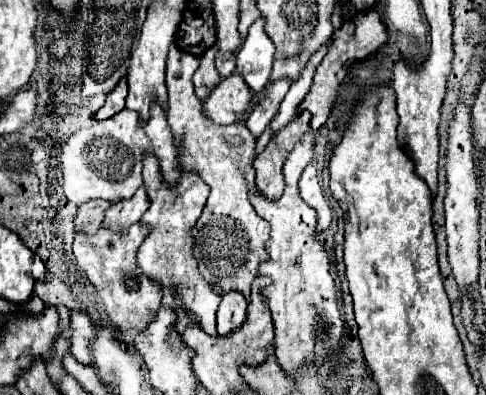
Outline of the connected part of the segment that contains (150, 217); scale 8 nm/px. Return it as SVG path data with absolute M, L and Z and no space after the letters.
M145 155L143 157L143 181L147 185L147 195L149 195L149 209L143 215L143 223L149 225L149 235L145 239L145 243L139 249L139 267L143 271L147 271L149 275L155 275L155 279L159 279L163 283L163 303L171 303L179 315L179 323L175 325L175 331L183 331L183 327L187 325L187 319L183 319L183 313L177 307L177 295L181 295L179 301L187 303L187 307L191 307L191 311L195 311L199 325L209 333L209 335L217 335L215 331L215 311L221 303L221 295L217 291L213 291L211 283L207 283L201 275L199 275L199 267L197 267L197 259L193 257L193 225L199 219L209 189L207 183L203 183L203 179L199 179L199 175L195 175L193 171L181 169L179 171L179 179L177 185L171 185L163 179L161 167L159 167L159 159L153 155Z

